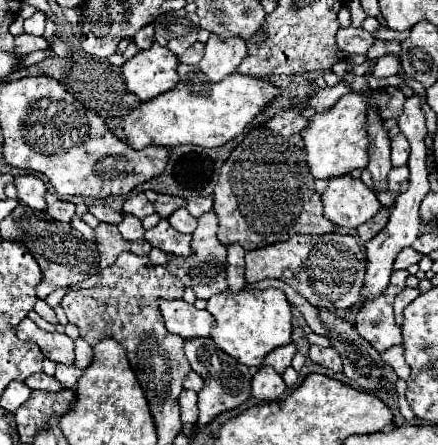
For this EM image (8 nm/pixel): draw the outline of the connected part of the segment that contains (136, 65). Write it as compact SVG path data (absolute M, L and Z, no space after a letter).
M154 43L148 51L138 51L130 61L122 65L122 75L132 91L140 101L150 101L178 83L178 57L172 55L168 49Z

